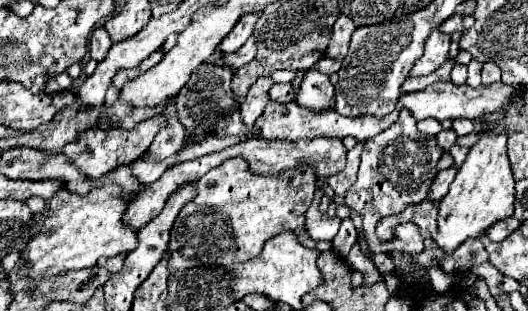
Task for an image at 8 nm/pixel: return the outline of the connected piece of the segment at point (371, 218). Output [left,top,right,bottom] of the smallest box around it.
[344,109,442,253]

